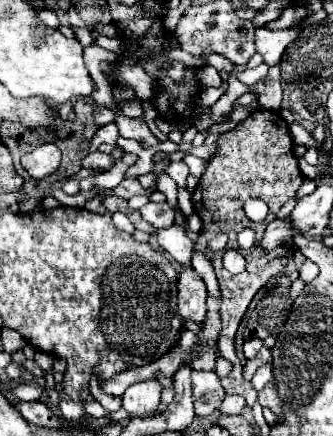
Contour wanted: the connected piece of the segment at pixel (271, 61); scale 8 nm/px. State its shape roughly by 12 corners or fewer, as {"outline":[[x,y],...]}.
{"outline":[[256,29],[256,51],[276,65],[300,29]]}

